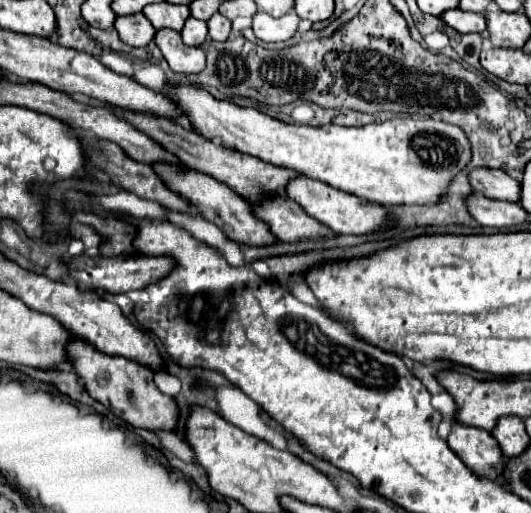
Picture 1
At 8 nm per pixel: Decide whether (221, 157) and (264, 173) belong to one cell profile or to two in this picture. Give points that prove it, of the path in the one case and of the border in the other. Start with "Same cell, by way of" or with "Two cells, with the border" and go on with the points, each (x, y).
Same cell, by way of (238, 167)

